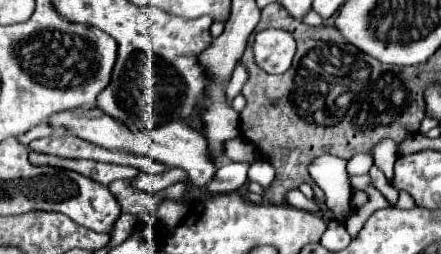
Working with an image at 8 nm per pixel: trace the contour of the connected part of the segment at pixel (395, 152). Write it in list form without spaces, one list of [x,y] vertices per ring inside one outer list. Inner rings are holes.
[[[383,139],[381,145],[375,147],[375,151],[371,151],[373,155],[373,161],[375,165],[385,173],[385,177],[391,181],[393,177],[393,163],[397,161],[399,157],[399,145],[395,141],[389,141],[389,139]]]

